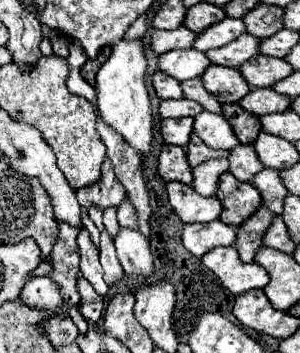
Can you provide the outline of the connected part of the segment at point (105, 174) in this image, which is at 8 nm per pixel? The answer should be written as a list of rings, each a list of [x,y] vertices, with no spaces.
[[[108,158],[104,162],[104,166],[102,166],[102,180],[100,180],[100,184],[88,186],[84,190],[78,190],[76,196],[78,196],[80,206],[86,208],[86,210],[92,208],[92,206],[98,206],[100,210],[106,210],[110,206],[114,206],[114,208],[120,206],[120,202],[124,200],[124,186],[116,178]]]

